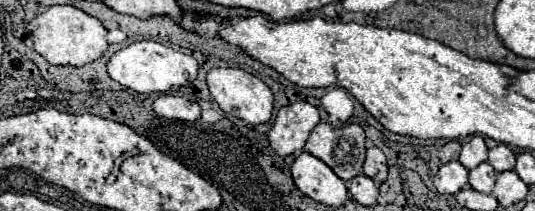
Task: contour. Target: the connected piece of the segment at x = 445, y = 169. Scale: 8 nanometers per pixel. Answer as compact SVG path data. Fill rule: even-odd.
M450 161L444 163L436 177L434 177L434 187L438 193L450 193L456 195L464 187L470 187L468 183L468 169L460 161Z

